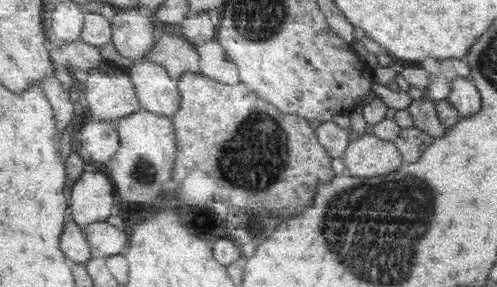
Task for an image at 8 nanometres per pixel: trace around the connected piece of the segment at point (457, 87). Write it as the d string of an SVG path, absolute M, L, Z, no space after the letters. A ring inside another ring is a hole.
M454 74L450 83L447 101L459 112L459 116L469 117L481 107L481 96L469 78Z

